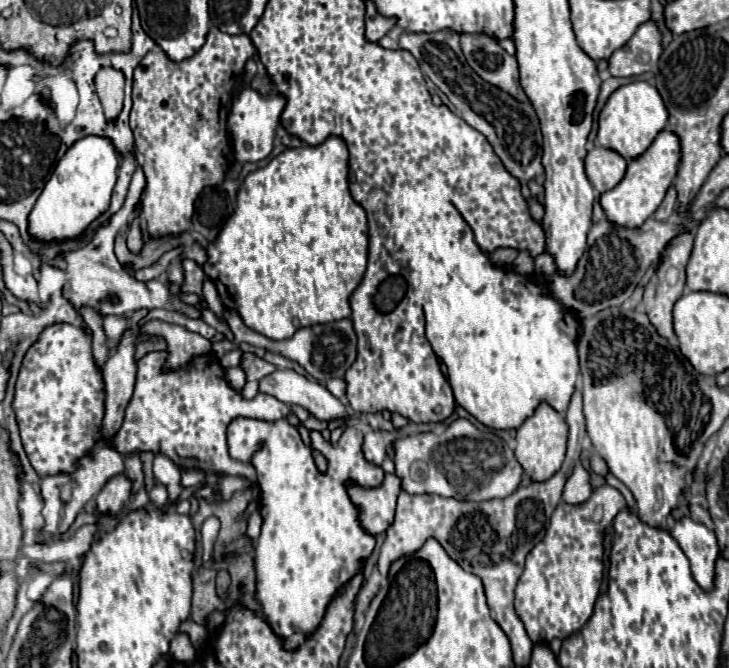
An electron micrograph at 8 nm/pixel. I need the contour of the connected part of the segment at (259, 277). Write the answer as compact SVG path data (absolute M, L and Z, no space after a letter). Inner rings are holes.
M329 136L323 144L317 146L301 146L301 148L287 148L285 152L281 152L279 156L275 156L265 168L259 168L255 172L251 172L239 194L237 194L237 210L233 212L233 216L227 220L227 224L223 226L223 230L219 232L215 244L207 246L207 254L209 260L207 264L203 264L205 274L215 282L217 290L219 290L219 298L223 300L223 304L227 308L233 308L241 314L243 322L271 338L271 340L285 340L291 338L299 328L303 326L313 326L313 324L325 324L325 322L333 322L333 320L341 320L341 318L349 318L351 316L351 306L349 306L349 296L351 292L359 286L363 274L365 274L365 264L368 262L368 221L365 210L353 202L353 196L349 194L349 152L347 152L347 144L343 138L337 136Z

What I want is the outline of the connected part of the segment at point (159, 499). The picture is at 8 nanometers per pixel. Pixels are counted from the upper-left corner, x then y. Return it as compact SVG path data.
M155 484L149 492L151 502L155 504L155 508L163 508L167 504L167 488L163 484Z

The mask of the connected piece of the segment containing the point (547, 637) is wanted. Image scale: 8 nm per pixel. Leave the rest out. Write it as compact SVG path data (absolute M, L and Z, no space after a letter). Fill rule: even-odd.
M601 486L593 492L589 502L581 506L571 506L561 502L551 516L551 526L545 538L527 554L525 570L515 588L515 610L525 624L525 630L533 642L551 642L553 638L567 638L583 628L591 618L593 606L603 580L603 530L611 526L617 512L625 508L625 498L613 486Z

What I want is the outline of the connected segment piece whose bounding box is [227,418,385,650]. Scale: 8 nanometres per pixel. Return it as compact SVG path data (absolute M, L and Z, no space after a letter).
M235 418L227 426L227 446L233 458L251 462L257 470L257 484L261 490L261 508L263 518L261 536L253 546L253 564L255 564L255 598L263 608L265 622L271 630L285 642L285 650L297 650L313 630L321 624L329 602L337 592L365 568L365 560L375 548L375 536L365 532L359 522L359 508L351 502L347 494L347 482L353 482L361 488L377 488L383 482L383 468L373 466L363 456L363 432L357 428L347 428L337 444L323 440L321 432L311 432L311 448L317 448L327 458L327 470L319 472L311 448L307 448L299 436L299 430L291 426L285 418L277 422L261 422L255 418Z

